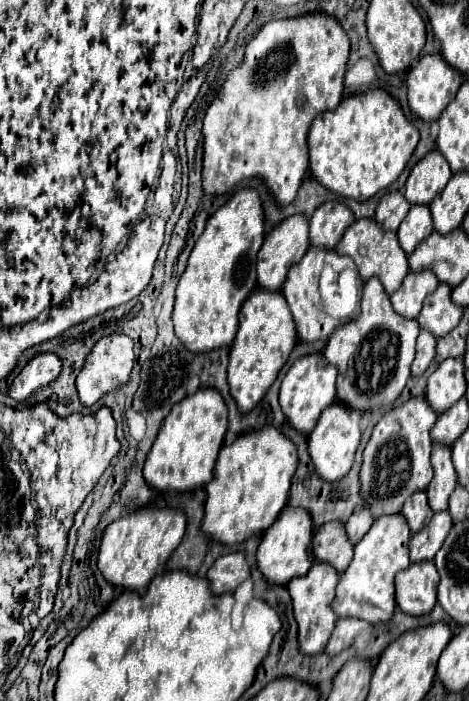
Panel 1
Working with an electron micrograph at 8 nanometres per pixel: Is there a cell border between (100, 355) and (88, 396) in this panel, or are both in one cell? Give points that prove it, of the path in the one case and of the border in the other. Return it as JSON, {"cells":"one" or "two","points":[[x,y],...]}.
{"cells":"one","points":[[87,375]]}

